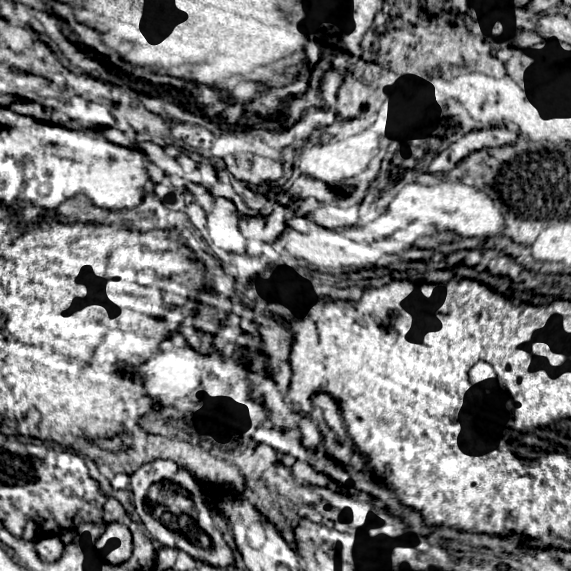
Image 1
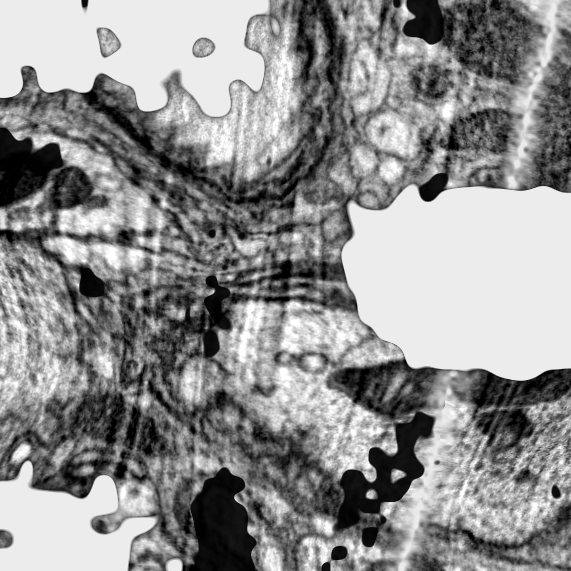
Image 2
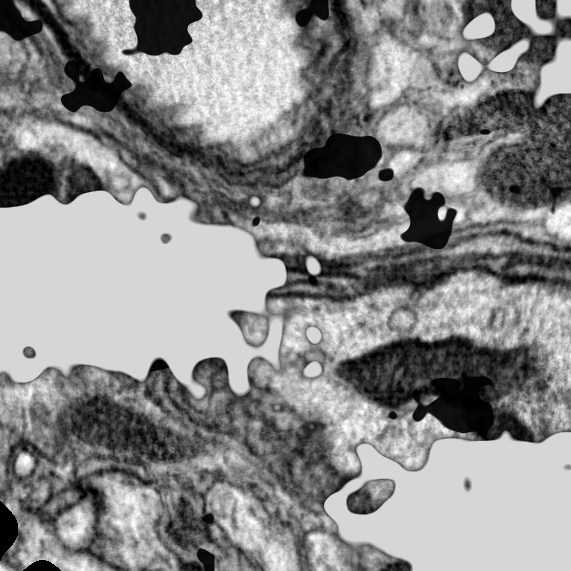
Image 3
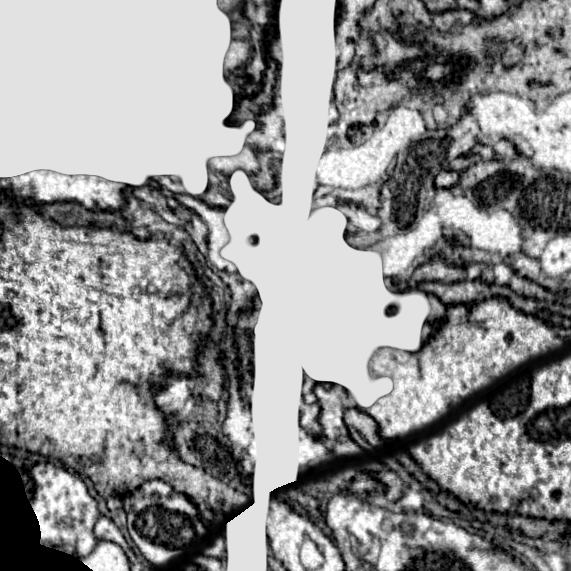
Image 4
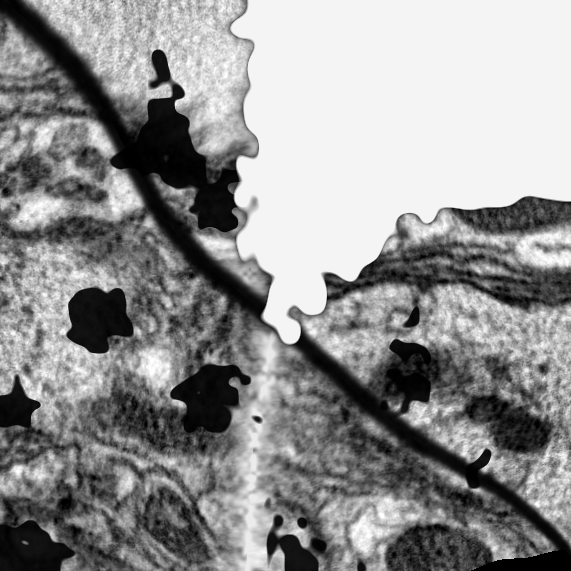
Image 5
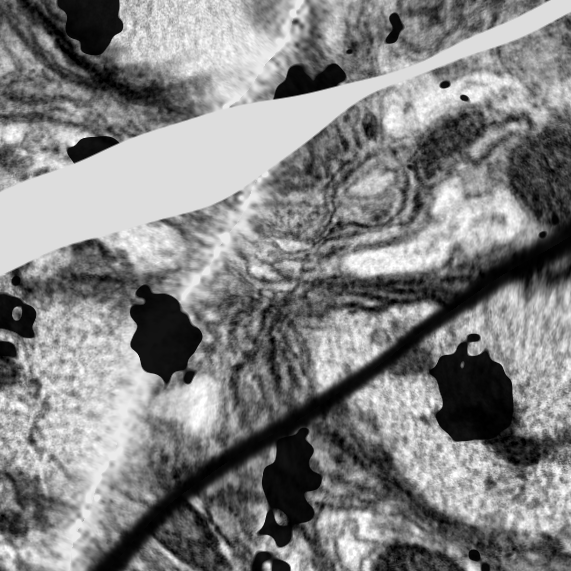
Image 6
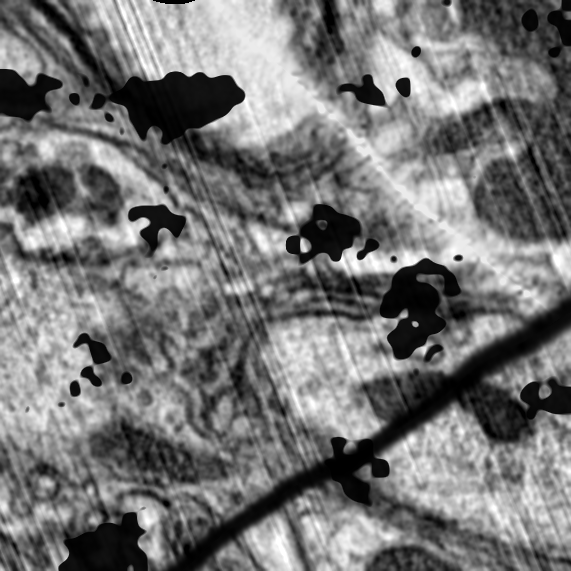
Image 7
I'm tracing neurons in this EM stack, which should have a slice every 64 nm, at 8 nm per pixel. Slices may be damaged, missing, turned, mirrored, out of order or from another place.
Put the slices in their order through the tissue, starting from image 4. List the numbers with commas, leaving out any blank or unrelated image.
4, 1, 6, 5, 7, 3, 2

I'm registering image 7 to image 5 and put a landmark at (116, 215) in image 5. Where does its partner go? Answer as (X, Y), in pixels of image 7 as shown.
(131, 239)

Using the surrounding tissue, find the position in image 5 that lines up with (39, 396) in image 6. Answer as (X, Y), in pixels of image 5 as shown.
(31, 323)

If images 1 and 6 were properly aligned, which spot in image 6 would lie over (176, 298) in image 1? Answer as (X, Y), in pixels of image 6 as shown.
(214, 318)

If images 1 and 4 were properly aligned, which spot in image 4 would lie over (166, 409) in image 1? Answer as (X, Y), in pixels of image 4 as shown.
(159, 428)

